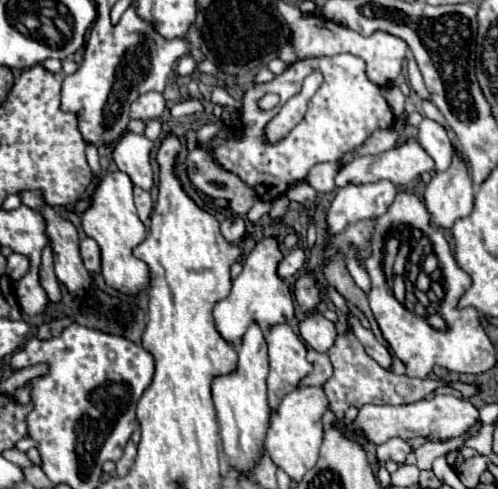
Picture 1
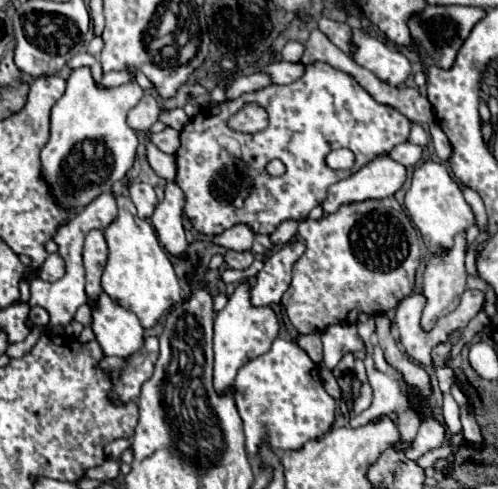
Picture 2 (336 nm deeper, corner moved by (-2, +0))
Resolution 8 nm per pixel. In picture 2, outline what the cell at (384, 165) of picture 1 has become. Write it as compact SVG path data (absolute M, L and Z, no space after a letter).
M388 154L376 156L356 174L330 186L328 198L324 200L322 208L326 214L332 214L342 204L362 202L368 198L394 196L406 182L406 176L408 172L400 162L392 160Z

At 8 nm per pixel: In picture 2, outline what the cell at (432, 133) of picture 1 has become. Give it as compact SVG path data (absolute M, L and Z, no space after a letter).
M426 160L412 174L412 186L406 192L404 206L408 210L410 220L420 230L428 252L438 252L440 248L450 248L454 236L460 230L468 230L474 224L474 212L466 204L458 182L450 176L450 170L442 162Z

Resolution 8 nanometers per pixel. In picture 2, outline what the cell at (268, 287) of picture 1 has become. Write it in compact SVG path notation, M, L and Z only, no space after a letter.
M242 282L214 320L214 388L218 392L224 392L234 384L240 366L270 350L280 332L276 312L270 306L254 306L250 302L250 288L248 282Z

